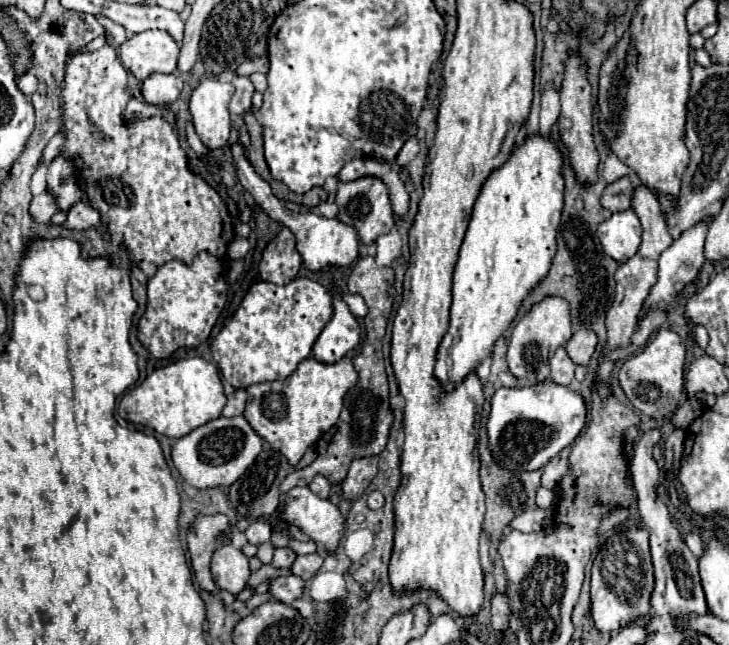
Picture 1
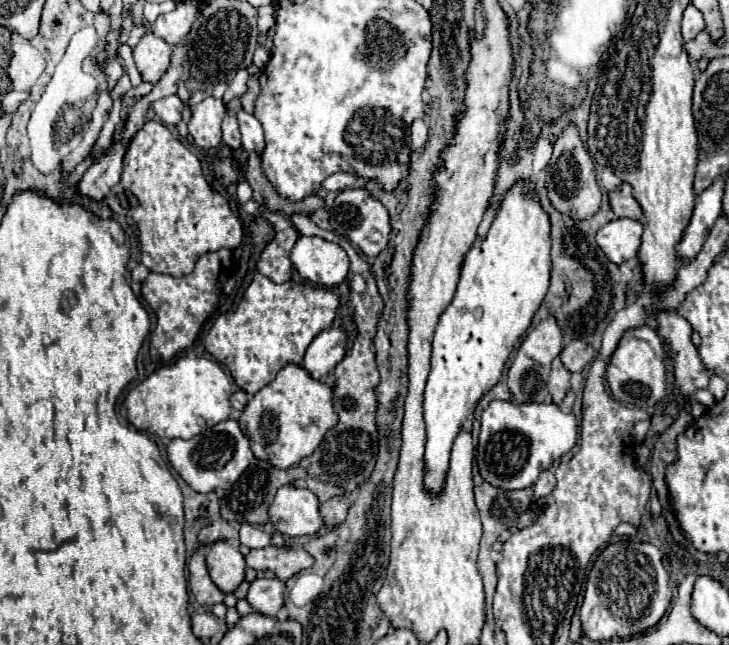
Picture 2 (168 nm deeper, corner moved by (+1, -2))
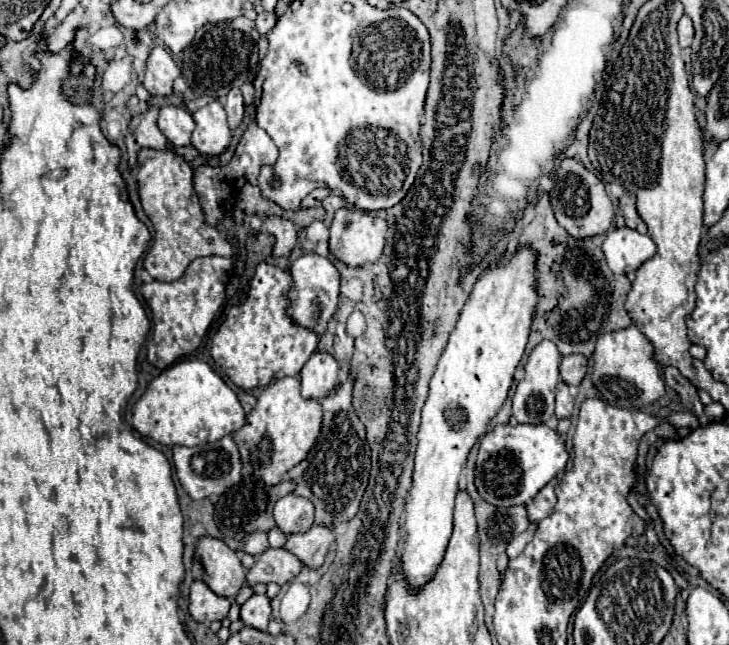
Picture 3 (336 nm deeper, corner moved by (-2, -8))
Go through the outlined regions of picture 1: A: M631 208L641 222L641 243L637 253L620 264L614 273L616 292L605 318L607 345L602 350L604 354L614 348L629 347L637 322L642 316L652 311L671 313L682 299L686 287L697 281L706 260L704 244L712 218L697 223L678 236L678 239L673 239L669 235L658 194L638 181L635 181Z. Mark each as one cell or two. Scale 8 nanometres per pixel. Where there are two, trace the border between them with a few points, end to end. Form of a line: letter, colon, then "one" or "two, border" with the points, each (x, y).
A: two, border (674, 239), (659, 255), (656, 280), (642, 302), (637, 316), (638, 319)

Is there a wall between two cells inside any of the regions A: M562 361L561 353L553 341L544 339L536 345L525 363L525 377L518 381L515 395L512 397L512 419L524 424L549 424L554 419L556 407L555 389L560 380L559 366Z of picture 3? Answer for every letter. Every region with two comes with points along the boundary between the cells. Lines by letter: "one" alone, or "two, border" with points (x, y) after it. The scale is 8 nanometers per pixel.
A: one

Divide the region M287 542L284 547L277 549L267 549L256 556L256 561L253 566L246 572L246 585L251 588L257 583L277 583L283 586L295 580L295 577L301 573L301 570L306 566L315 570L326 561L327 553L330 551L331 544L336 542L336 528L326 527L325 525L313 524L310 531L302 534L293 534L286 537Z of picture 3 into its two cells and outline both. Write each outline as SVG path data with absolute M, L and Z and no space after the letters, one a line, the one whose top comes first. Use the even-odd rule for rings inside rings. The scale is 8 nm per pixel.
M313 524L310 531L286 537L284 549L297 556L304 566L315 570L326 561L331 544L336 542L336 528Z
M270 548L256 556L255 564L246 572L246 585L253 588L257 583L273 582L283 586L295 580L304 568L304 563L288 549Z

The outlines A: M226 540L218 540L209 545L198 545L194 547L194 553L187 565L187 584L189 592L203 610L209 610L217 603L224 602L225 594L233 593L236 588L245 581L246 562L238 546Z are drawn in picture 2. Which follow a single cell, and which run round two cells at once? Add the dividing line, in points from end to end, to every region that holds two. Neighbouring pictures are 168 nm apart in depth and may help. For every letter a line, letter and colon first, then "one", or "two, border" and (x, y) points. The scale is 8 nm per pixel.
A: two, border (206, 545), (204, 560), (208, 574), (212, 582), (224, 594)

